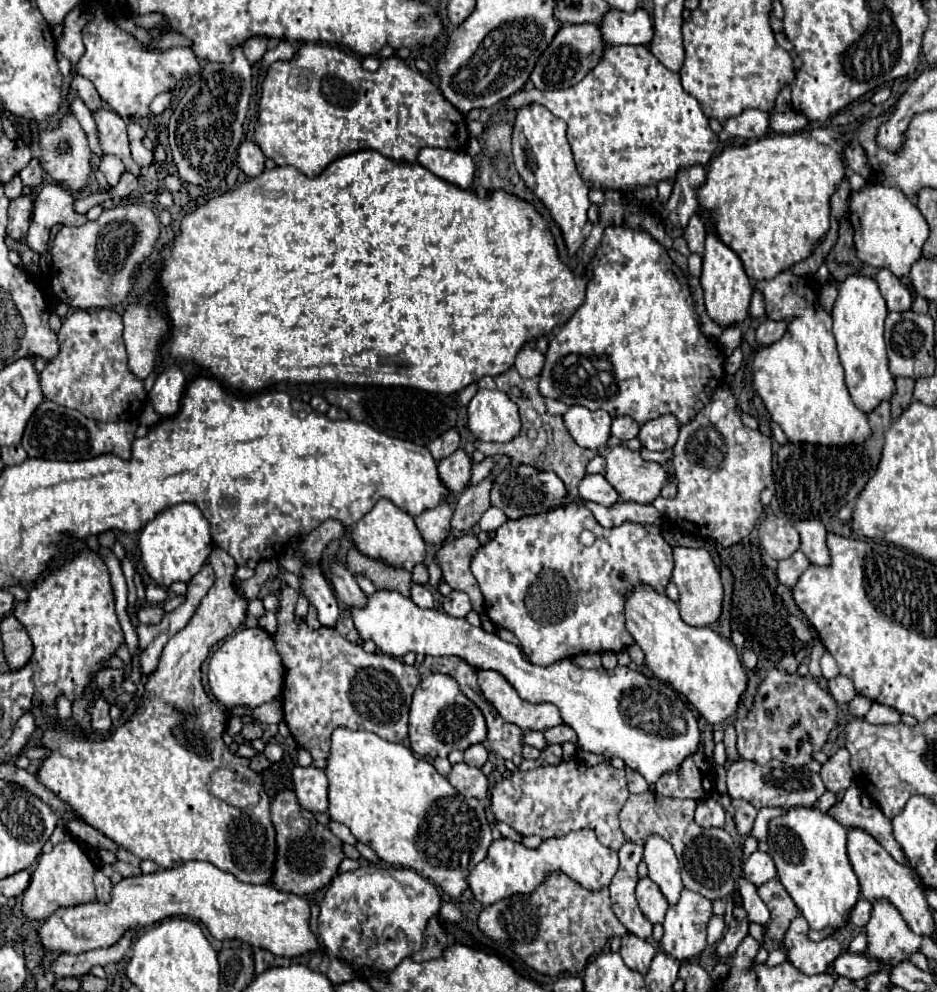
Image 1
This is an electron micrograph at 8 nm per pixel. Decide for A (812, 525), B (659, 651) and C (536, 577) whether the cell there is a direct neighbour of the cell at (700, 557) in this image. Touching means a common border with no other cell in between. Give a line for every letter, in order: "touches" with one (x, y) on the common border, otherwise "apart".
A: apart
B: touches (690, 624)
C: touches (674, 564)

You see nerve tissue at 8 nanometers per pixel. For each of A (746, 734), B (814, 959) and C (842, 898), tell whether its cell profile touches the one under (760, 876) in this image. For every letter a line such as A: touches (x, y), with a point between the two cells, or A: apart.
A: apart
B: apart
C: touches (774, 863)

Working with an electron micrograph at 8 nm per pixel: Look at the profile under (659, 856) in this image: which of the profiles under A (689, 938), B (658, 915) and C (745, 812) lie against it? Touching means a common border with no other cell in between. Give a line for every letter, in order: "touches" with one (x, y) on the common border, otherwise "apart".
A: touches (679, 898)
B: touches (659, 889)
C: apart

